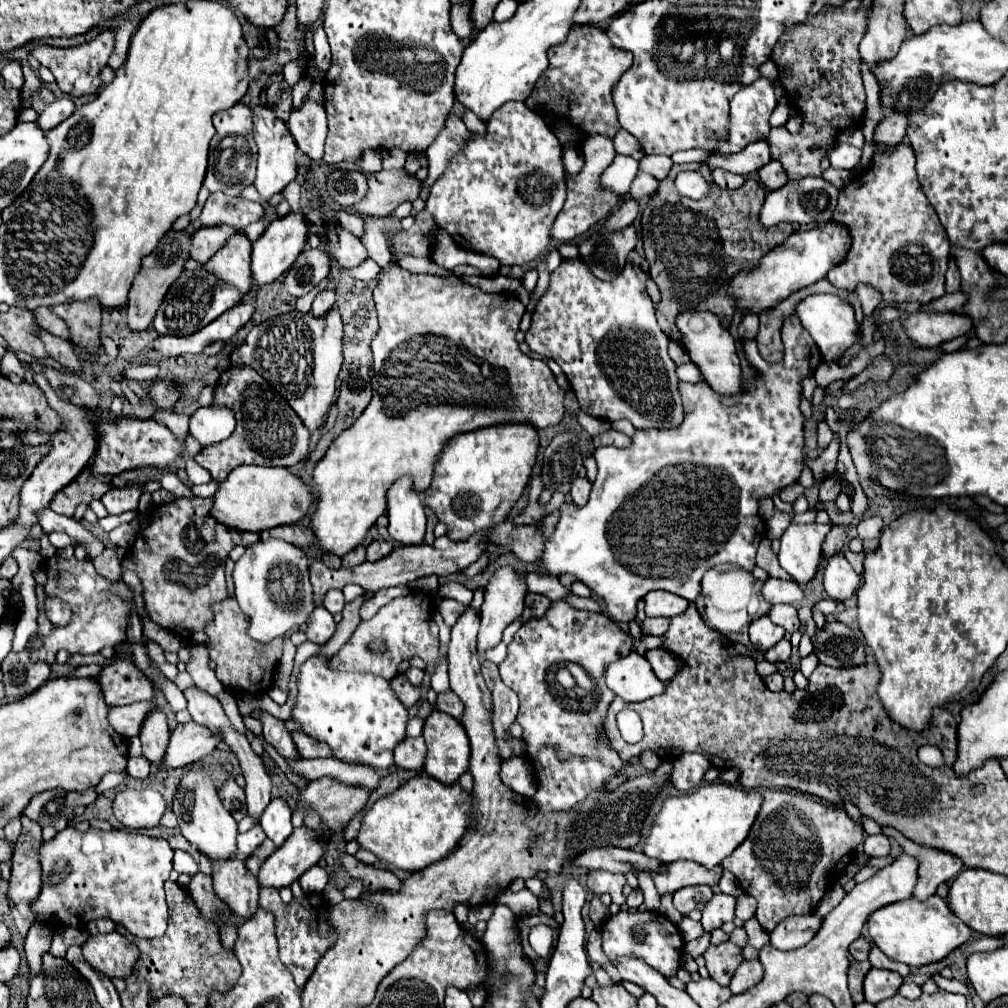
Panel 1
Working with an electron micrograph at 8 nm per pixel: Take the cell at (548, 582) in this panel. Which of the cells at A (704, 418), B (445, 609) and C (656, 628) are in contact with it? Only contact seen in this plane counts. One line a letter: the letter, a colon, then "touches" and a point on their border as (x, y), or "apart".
A: touches (551, 574)
B: apart
C: apart

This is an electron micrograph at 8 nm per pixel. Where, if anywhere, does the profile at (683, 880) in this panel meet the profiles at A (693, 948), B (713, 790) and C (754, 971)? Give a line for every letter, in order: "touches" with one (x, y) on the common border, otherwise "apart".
A: apart
B: touches (694, 862)
C: apart

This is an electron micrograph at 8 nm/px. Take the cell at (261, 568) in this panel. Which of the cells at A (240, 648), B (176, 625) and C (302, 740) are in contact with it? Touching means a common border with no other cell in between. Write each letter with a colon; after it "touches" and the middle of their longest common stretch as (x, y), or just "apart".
A: touches (248, 625)
B: touches (257, 541)
C: apart

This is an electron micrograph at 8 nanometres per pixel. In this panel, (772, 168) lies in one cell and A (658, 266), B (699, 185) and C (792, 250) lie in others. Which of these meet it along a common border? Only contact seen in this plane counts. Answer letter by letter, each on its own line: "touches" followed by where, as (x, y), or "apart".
A: touches (763, 186)
B: apart
C: apart

